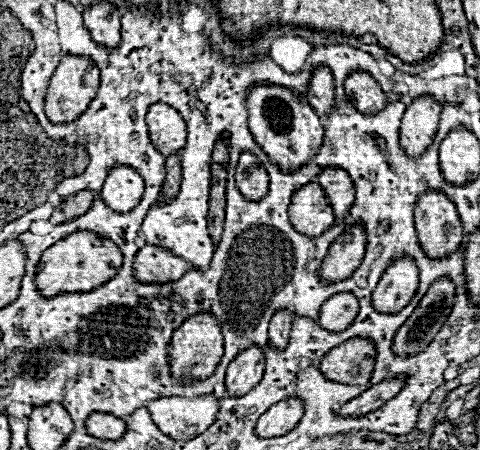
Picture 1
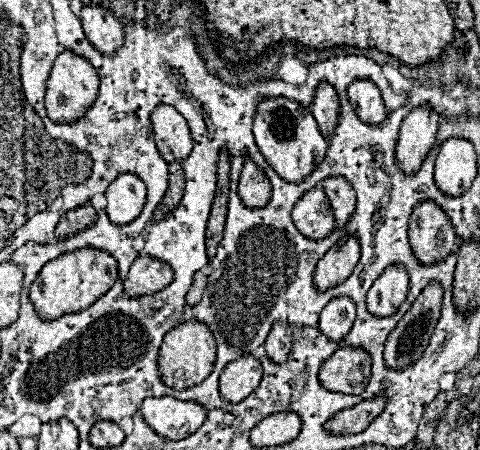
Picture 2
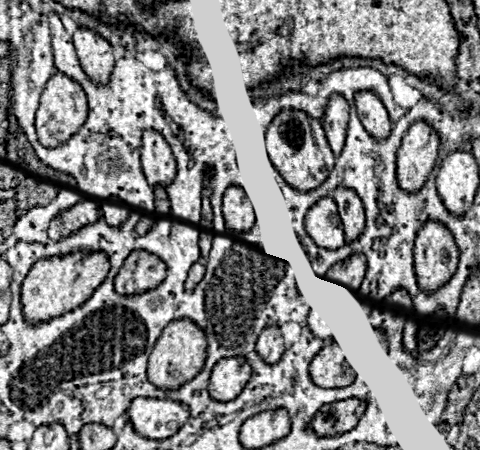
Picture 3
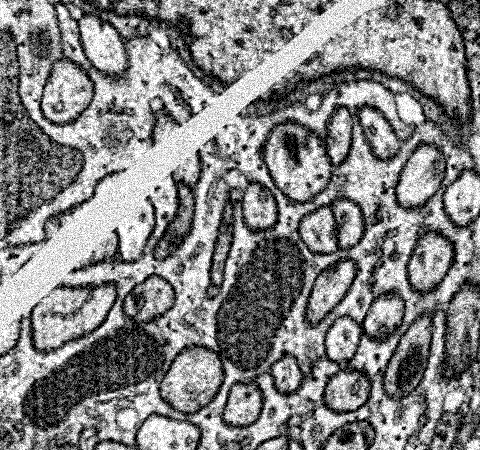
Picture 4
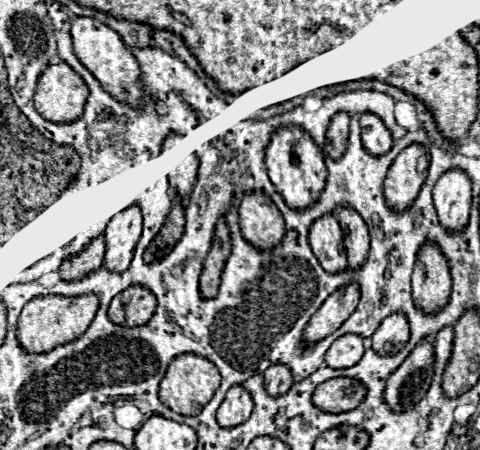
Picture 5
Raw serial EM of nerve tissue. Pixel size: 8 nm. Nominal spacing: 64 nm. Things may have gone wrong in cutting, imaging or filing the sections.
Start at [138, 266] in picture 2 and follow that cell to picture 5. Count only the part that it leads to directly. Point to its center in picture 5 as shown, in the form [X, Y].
[133, 307]

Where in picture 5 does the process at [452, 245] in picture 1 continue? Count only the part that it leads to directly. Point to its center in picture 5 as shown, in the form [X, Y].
[431, 283]

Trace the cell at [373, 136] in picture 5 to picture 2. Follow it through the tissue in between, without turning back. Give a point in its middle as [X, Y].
[366, 99]

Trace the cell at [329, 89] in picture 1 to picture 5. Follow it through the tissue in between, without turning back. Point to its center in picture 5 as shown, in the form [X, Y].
[338, 130]

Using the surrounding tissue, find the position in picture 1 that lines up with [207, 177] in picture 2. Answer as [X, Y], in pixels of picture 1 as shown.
[203, 171]

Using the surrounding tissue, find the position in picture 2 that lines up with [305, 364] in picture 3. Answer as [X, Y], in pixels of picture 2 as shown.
[312, 371]

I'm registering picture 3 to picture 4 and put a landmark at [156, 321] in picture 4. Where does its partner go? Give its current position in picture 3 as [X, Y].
[143, 301]

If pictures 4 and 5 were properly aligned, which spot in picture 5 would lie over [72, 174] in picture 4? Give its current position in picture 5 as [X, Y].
[69, 169]

